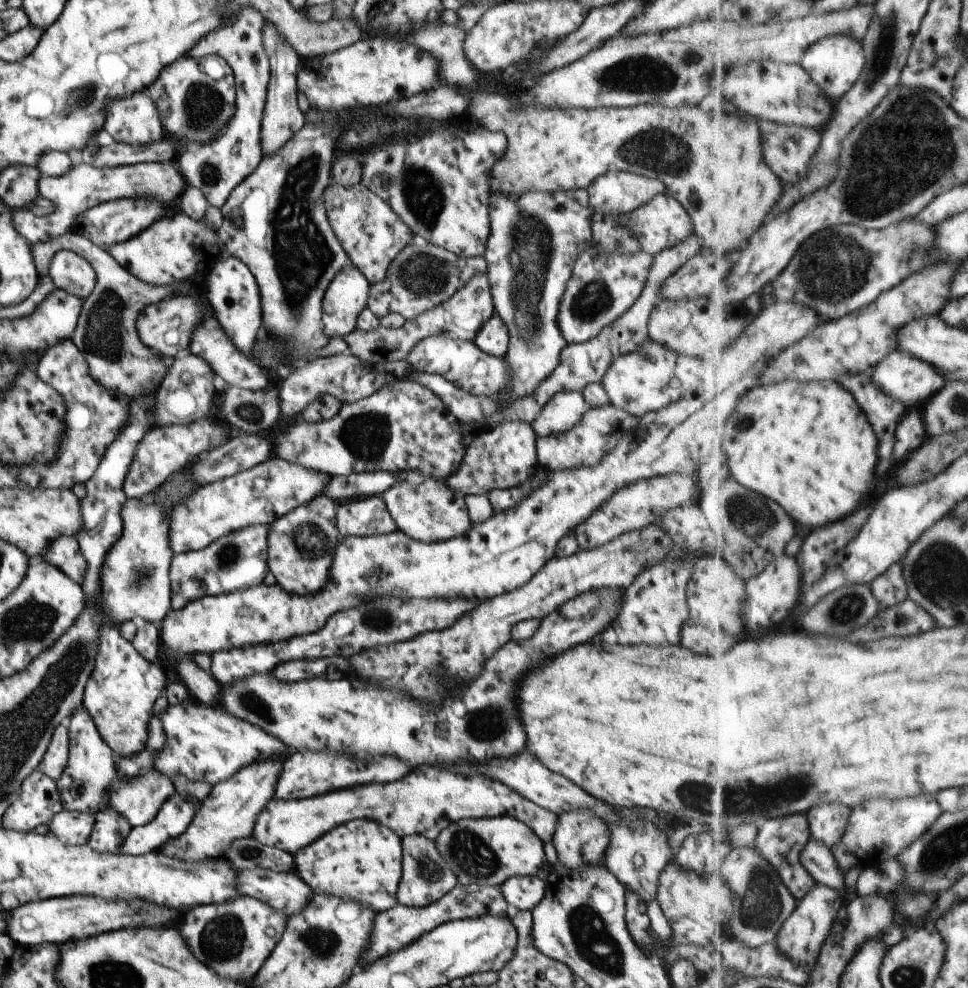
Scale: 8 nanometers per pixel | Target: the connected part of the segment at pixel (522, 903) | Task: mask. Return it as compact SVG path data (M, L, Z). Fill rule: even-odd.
M531 876L512 877L501 884L501 890L512 911L531 911L544 898L546 883Z

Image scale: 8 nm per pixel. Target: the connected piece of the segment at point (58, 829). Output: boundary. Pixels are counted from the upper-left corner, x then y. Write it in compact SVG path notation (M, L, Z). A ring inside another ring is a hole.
M63 809L51 818L49 834L70 846L82 846L88 841L96 815L92 812L76 812Z

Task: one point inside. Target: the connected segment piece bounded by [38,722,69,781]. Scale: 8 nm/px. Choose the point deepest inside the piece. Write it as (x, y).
(54, 761)

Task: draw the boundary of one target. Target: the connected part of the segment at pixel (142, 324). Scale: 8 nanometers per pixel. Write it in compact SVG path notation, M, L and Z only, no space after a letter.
M194 291L188 296L169 296L160 302L146 306L136 320L136 332L141 337L142 344L169 360L173 359L180 350L186 350L190 344L192 332L204 320L204 304L201 300L194 301L193 297L195 297Z

